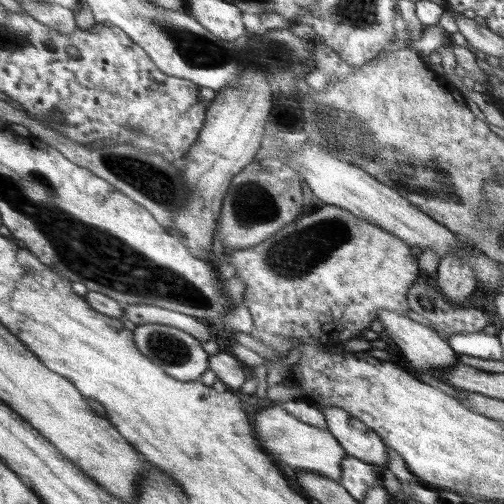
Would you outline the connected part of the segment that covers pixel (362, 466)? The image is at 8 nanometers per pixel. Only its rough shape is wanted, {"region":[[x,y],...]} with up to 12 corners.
{"region":[[342,460],[341,484],[358,501],[381,484],[383,469]]}

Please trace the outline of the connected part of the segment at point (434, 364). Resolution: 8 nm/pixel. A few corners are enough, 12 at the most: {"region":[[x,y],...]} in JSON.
{"region":[[378,309],[412,369],[458,363],[450,342],[406,315]]}

